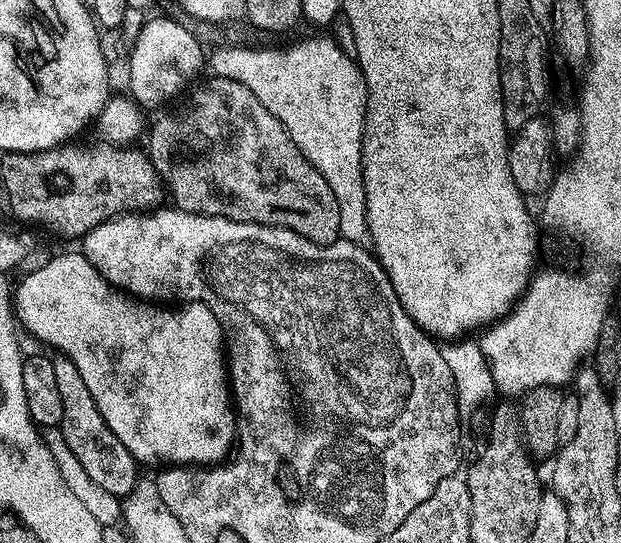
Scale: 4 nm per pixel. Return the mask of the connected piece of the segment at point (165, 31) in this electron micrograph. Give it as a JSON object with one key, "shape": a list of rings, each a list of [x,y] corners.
{"shape":[[[151,16],[138,35],[133,38],[128,49],[128,54],[130,53],[129,96],[146,111],[154,108],[157,110],[173,102],[199,76],[197,73],[204,69],[202,52],[204,52],[202,42],[191,30],[189,33],[180,22],[173,21],[170,17]]]}

